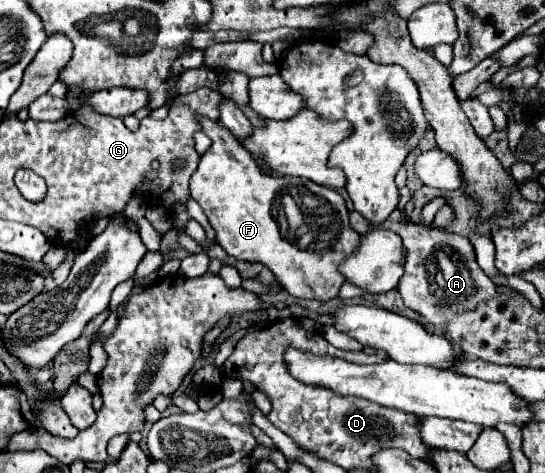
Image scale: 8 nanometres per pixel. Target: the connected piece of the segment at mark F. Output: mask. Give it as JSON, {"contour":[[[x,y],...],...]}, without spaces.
{"contour":[[[197,115],[197,119],[201,123],[203,133],[213,143],[201,155],[201,161],[195,173],[191,175],[189,191],[191,197],[205,211],[211,227],[215,229],[219,245],[223,245],[225,251],[235,259],[267,265],[273,271],[273,275],[277,275],[277,281],[283,285],[283,289],[289,291],[293,297],[321,301],[333,299],[339,293],[341,285],[345,283],[345,277],[339,271],[339,263],[345,257],[353,255],[353,251],[357,251],[361,243],[361,235],[349,225],[349,211],[345,199],[337,191],[317,185],[303,177],[283,177],[263,173],[253,155],[245,151],[245,147],[229,129],[225,129],[219,121],[207,119],[203,115]]]}

